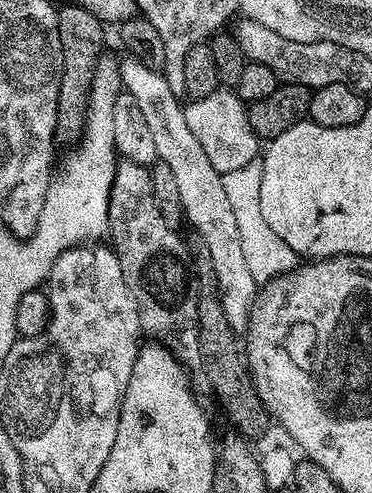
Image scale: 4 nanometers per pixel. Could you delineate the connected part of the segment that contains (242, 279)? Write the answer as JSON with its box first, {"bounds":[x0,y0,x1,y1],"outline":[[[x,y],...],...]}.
{"bounds":[121,57,259,333],"outline":[[[132,57],[122,58],[121,87],[124,94],[135,97],[135,105],[143,113],[147,126],[151,129],[155,141],[157,158],[169,170],[173,178],[173,187],[177,190],[177,199],[185,210],[185,219],[197,230],[205,251],[209,254],[208,270],[213,272],[217,282],[217,297],[227,313],[231,329],[241,333],[249,326],[249,314],[253,312],[254,302],[259,294],[259,285],[247,269],[243,257],[243,244],[239,238],[239,229],[235,222],[235,212],[227,201],[227,192],[223,190],[222,172],[211,165],[203,145],[199,145],[195,133],[187,125],[187,117],[182,100],[167,85],[164,74],[156,67],[143,65],[143,61]]]}

